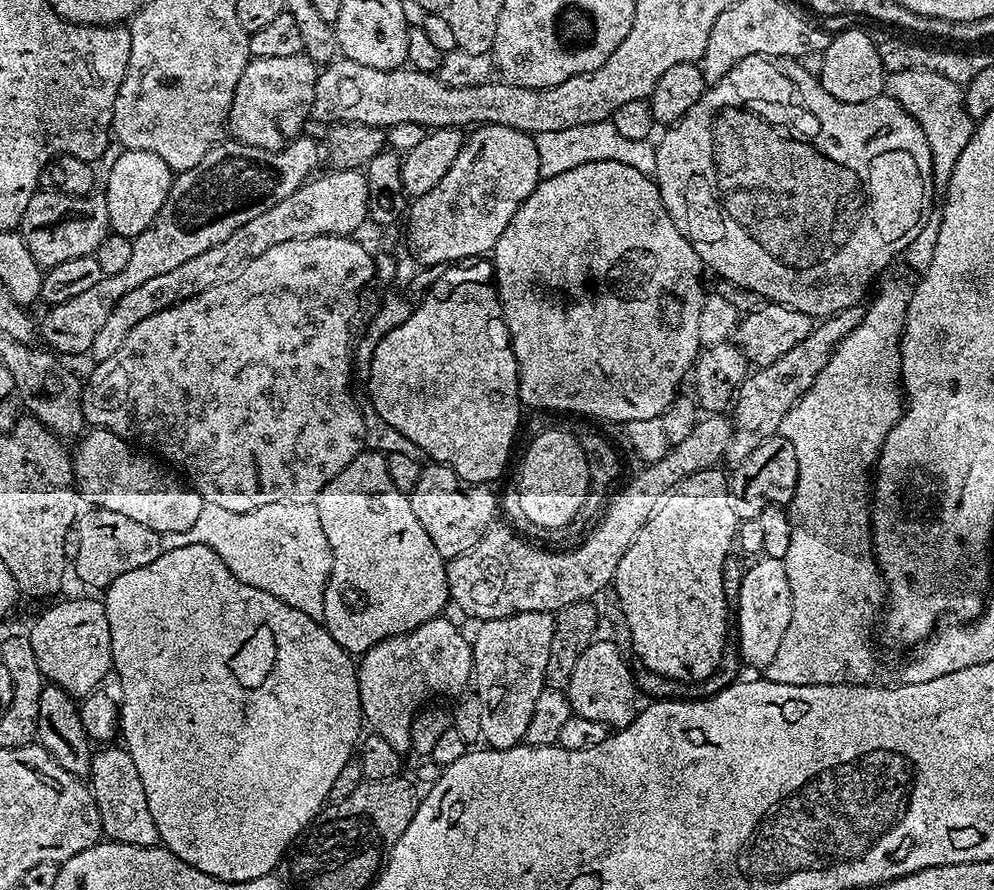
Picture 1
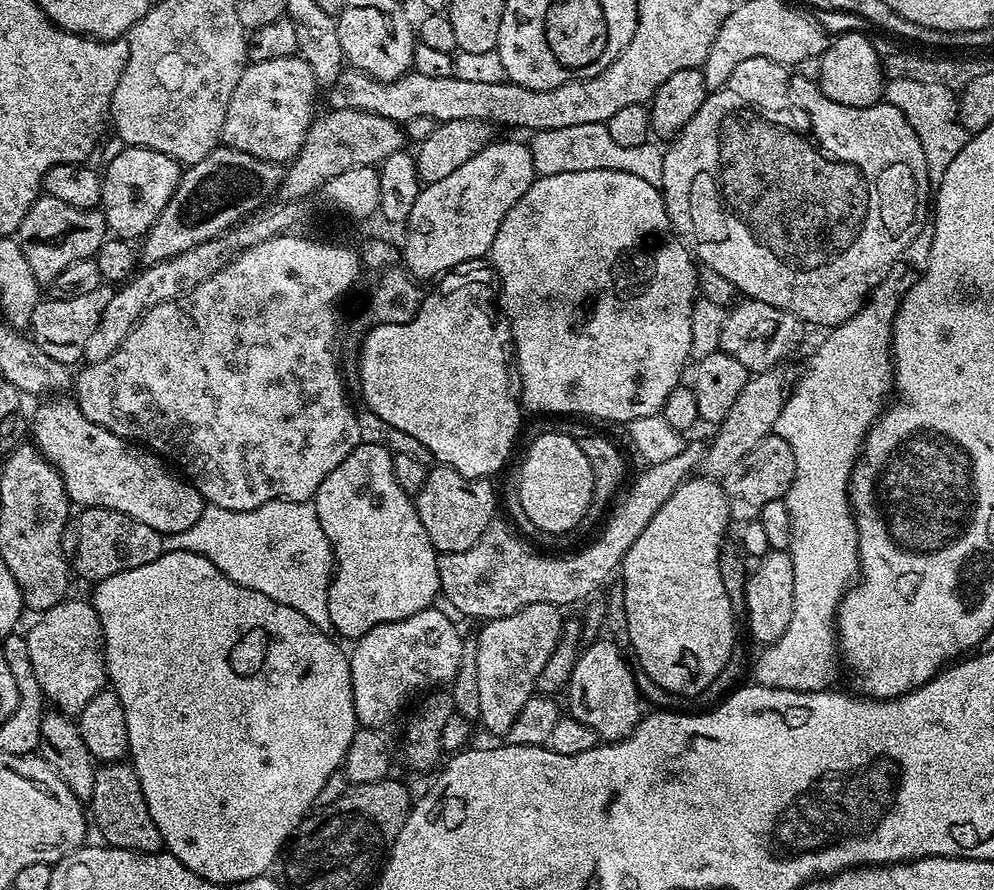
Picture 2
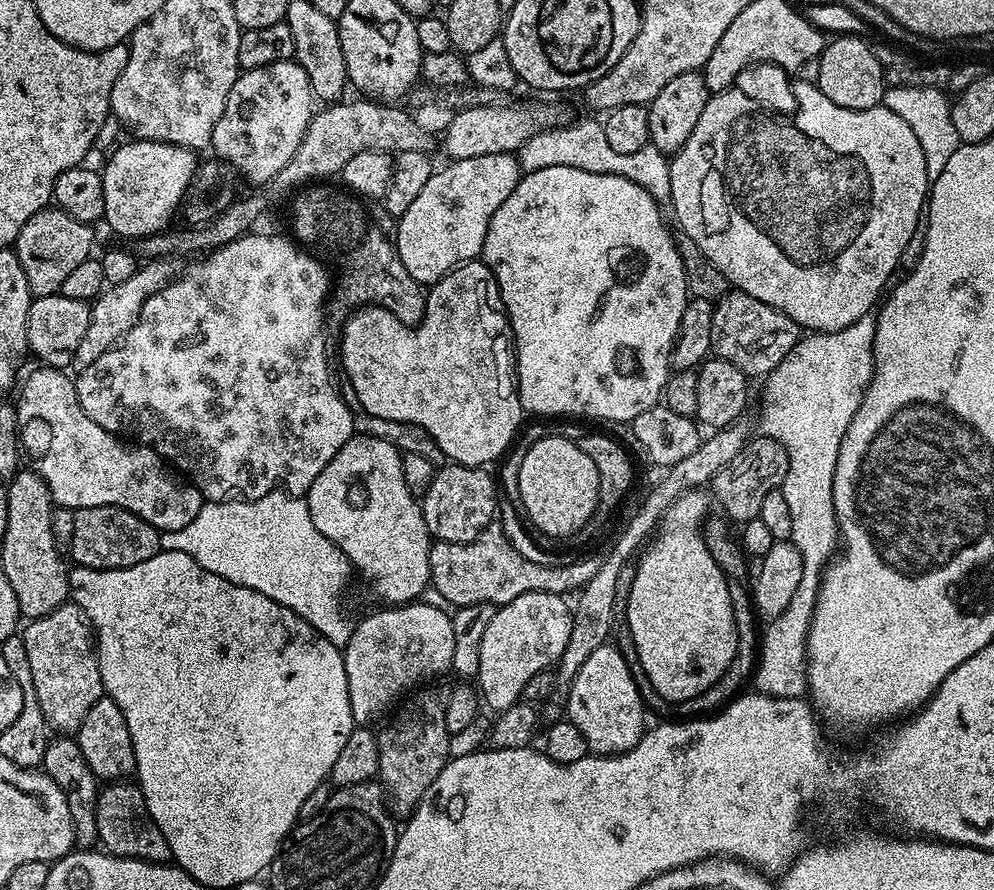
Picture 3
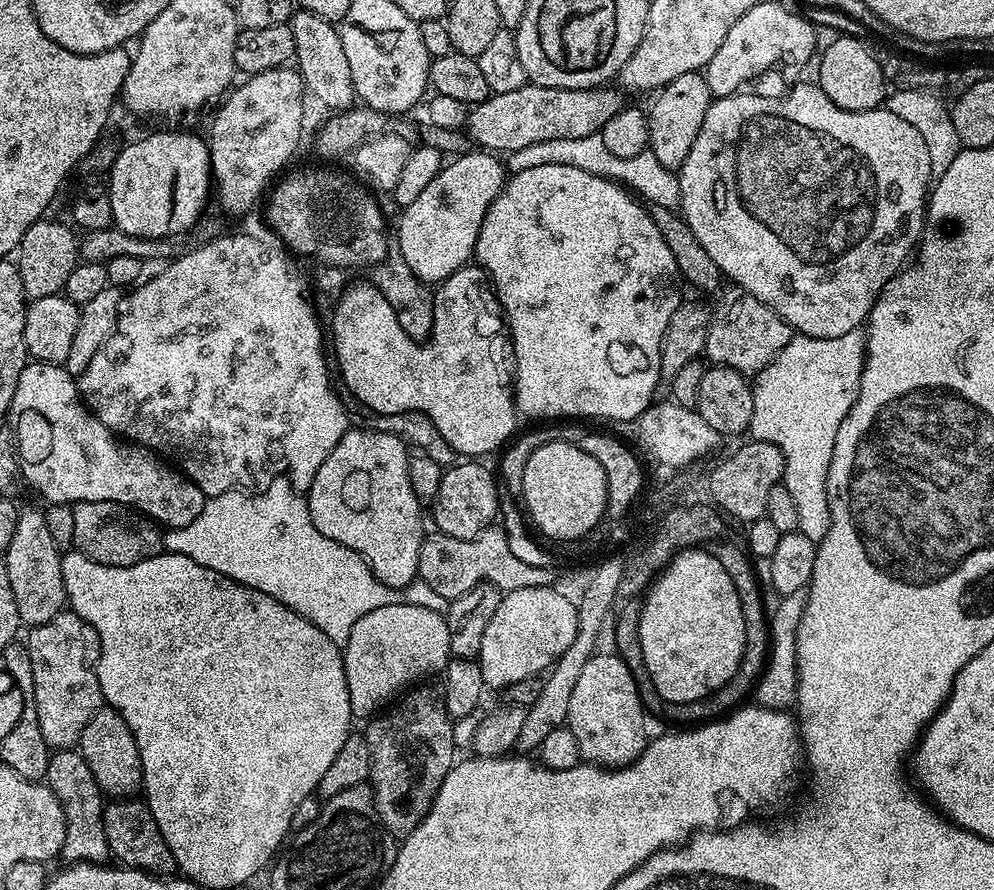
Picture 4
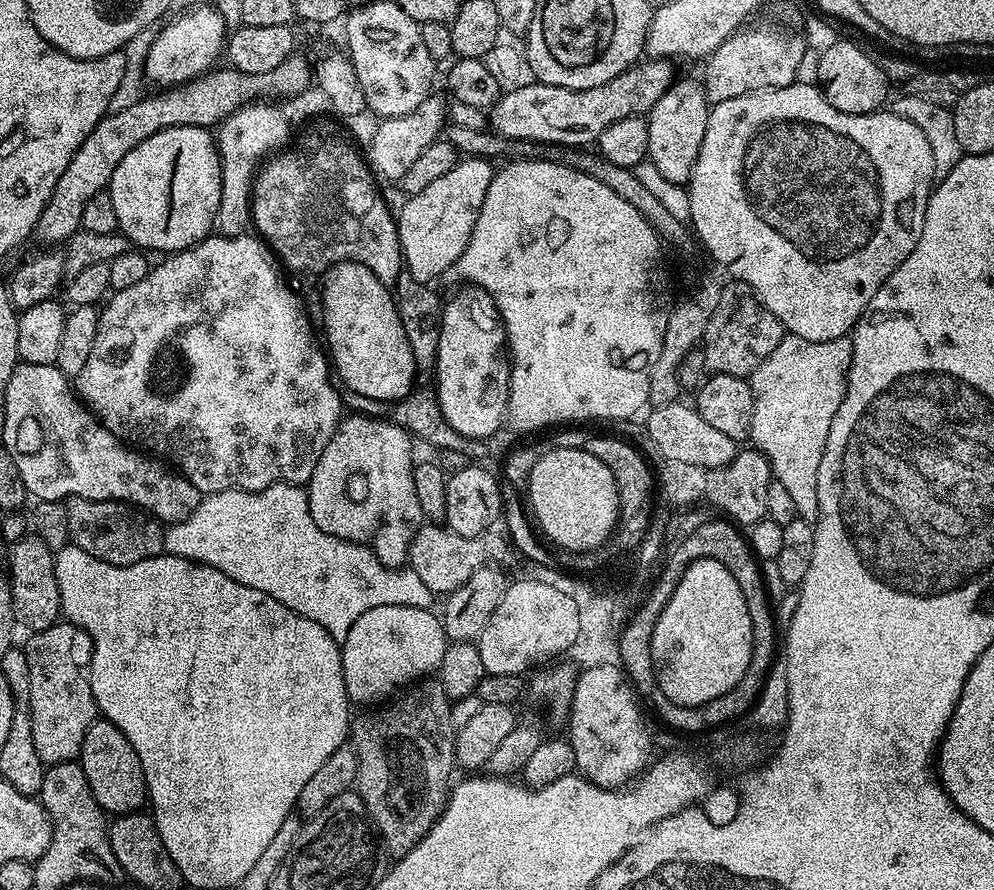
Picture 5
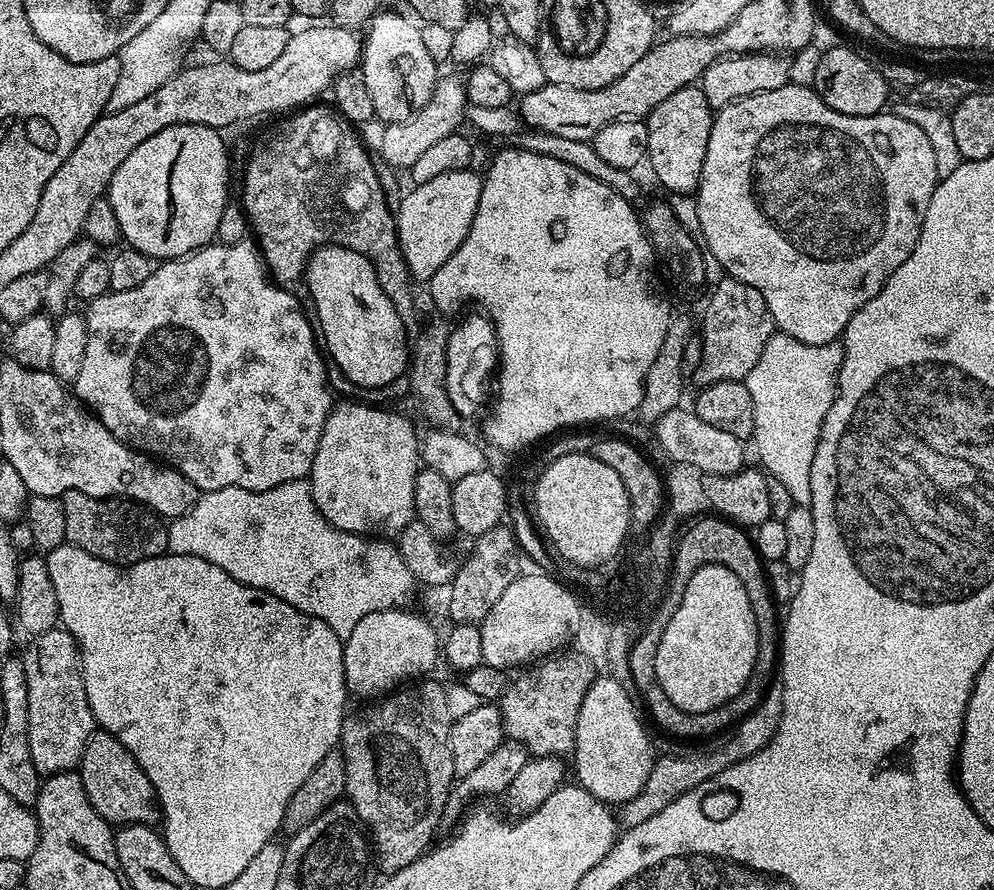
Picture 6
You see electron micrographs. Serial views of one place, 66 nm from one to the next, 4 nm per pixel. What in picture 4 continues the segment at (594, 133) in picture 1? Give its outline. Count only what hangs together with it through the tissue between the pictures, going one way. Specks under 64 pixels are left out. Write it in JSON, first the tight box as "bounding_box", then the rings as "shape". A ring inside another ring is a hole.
{"bounding_box":[506,134,680,210],"shape":[[[598,134],[586,138],[554,138],[550,142],[534,142],[534,146],[514,150],[506,156],[506,168],[509,173],[551,164],[574,166],[578,170],[586,170],[595,176],[615,180],[617,184],[630,189],[648,204],[666,206],[673,210],[680,207],[680,177],[673,169],[662,166],[662,162],[654,158],[651,150],[642,154],[634,154],[634,158],[618,158],[602,143],[602,138]]]}

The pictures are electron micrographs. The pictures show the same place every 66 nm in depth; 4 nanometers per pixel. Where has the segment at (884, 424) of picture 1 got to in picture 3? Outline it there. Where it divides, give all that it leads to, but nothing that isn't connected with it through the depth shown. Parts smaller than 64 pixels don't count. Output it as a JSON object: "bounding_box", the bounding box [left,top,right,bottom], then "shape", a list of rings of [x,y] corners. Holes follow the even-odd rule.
{"bounding_box":[754,315,876,698],"shape":[[[871,315],[858,318],[858,322],[854,322],[850,326],[846,326],[846,330],[838,330],[837,332],[814,332],[805,335],[799,342],[790,350],[790,354],[786,354],[786,358],[782,358],[782,362],[778,362],[778,366],[774,371],[768,373],[764,384],[764,405],[760,408],[760,436],[769,436],[772,440],[777,440],[786,450],[788,455],[788,473],[782,485],[782,491],[786,502],[789,503],[790,518],[793,519],[794,530],[790,543],[798,550],[798,554],[802,554],[802,582],[798,582],[798,594],[794,594],[794,598],[790,598],[790,606],[786,606],[786,610],[775,619],[767,621],[766,627],[763,629],[762,635],[758,640],[758,659],[754,669],[754,684],[756,680],[755,691],[762,696],[773,696],[774,698],[797,698],[798,694],[803,693],[806,688],[806,649],[808,647],[808,627],[812,621],[812,615],[816,609],[816,593],[820,591],[820,581],[824,575],[825,568],[828,567],[830,561],[837,555],[838,552],[838,537],[840,527],[836,524],[836,510],[834,508],[834,476],[836,470],[836,456],[839,454],[842,440],[846,434],[846,430],[850,426],[854,414],[858,414],[858,408],[864,400],[864,392],[868,389],[868,384],[872,381],[872,371],[876,368],[876,359],[873,356],[874,340],[876,338],[876,322]]]}

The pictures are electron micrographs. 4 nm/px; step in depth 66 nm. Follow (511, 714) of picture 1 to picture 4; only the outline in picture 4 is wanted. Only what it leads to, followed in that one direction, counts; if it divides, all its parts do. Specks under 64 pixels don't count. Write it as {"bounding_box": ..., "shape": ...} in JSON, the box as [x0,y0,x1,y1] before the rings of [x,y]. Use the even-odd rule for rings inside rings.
{"bounding_box":[478,586,578,690],"shape":[[[530,586],[503,593],[490,626],[486,626],[486,634],[482,634],[478,663],[485,685],[506,690],[514,682],[522,682],[522,678],[551,669],[574,641],[578,624],[577,605],[558,594],[553,586]]]}

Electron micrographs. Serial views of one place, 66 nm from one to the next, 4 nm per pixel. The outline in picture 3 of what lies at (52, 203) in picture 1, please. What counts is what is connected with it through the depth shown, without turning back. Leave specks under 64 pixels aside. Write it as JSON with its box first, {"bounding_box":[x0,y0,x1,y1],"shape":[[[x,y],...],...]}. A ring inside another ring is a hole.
{"bounding_box":[14,206,96,297],"shape":[[[58,206],[44,208],[34,214],[26,226],[22,226],[14,250],[18,254],[18,262],[22,262],[22,270],[26,270],[26,280],[30,282],[33,297],[57,295],[69,274],[80,263],[90,259],[93,255],[92,243],[96,240],[92,231],[93,225],[78,222],[78,218],[70,218],[70,214]]]}

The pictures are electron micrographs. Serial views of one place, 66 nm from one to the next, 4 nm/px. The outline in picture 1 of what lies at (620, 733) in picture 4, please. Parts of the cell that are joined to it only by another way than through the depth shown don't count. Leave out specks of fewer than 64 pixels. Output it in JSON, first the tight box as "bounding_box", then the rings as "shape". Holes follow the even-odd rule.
{"bounding_box":[566,638,638,730],"shape":[[[611,638],[593,640],[592,645],[582,654],[582,658],[578,658],[574,674],[570,674],[566,695],[575,715],[590,722],[602,722],[609,730],[625,728],[638,711],[638,689],[636,680],[632,677],[632,669]]]}

